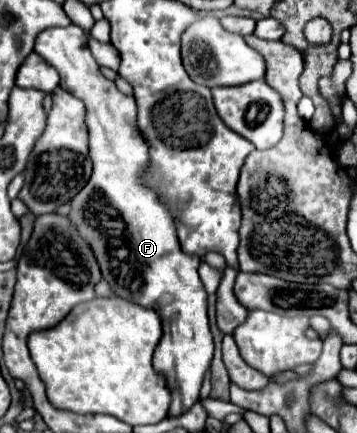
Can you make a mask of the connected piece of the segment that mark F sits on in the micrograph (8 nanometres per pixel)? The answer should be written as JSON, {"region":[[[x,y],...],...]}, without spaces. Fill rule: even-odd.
{"region":[[[78,25],[46,29],[36,37],[34,51],[60,73],[60,87],[86,105],[88,147],[94,171],[84,189],[72,199],[68,217],[92,245],[114,295],[154,309],[160,315],[164,333],[154,351],[152,365],[164,375],[172,395],[168,417],[180,417],[200,401],[200,387],[214,353],[206,291],[198,277],[200,259],[182,253],[170,213],[158,203],[156,193],[142,183],[140,173],[148,165],[148,145],[136,127],[134,97],[122,95],[100,73],[84,31]]]}

